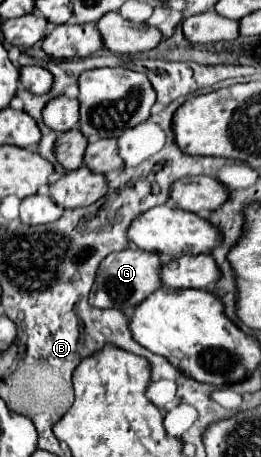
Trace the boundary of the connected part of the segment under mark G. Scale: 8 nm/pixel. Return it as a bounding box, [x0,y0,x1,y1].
[90,250,160,314]

